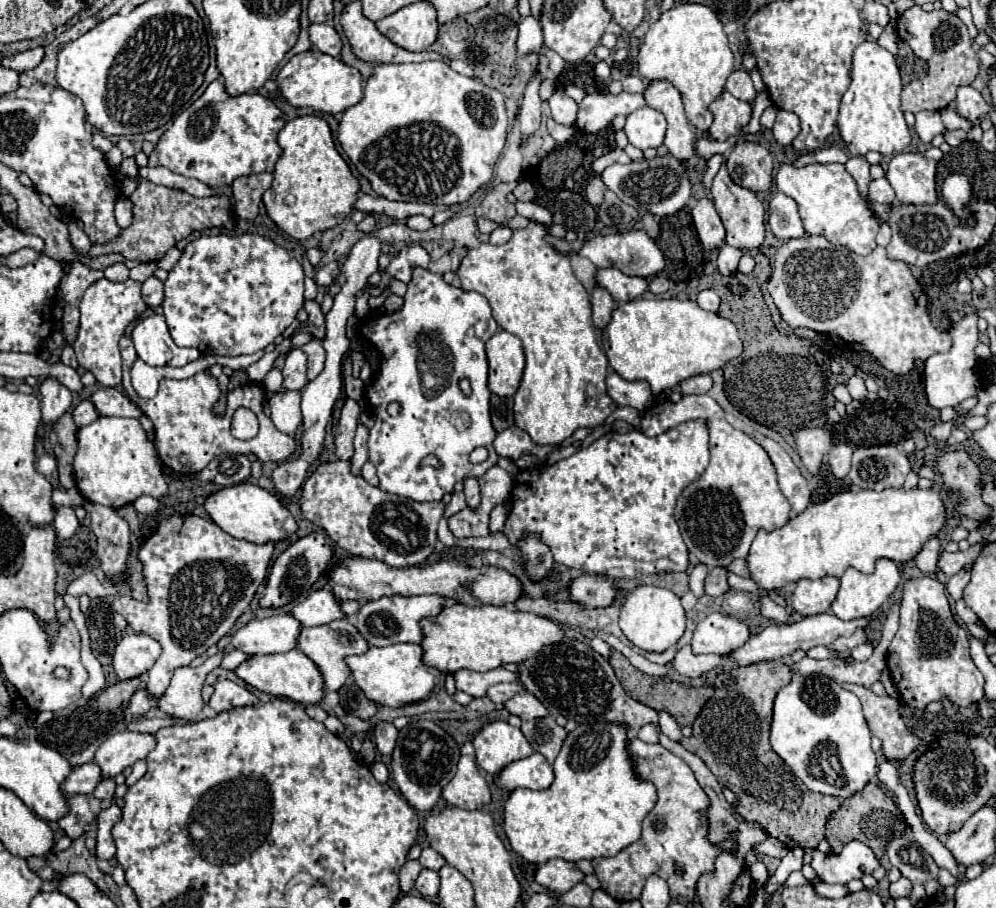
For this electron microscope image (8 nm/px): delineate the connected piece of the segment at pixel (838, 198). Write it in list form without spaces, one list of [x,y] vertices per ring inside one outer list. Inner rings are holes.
[[[839,163],[809,165],[803,169],[795,169],[793,165],[783,165],[775,177],[775,183],[781,193],[795,199],[805,231],[809,235],[823,235],[833,245],[847,247],[857,255],[867,255],[877,247],[875,235],[879,231],[879,221],[871,211],[867,199],[863,199],[863,195],[859,193],[855,179],[845,171],[843,165]]]

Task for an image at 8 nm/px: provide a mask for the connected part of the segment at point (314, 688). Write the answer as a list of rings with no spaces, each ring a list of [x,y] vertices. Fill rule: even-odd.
[[[293,649],[289,653],[281,655],[255,655],[253,659],[241,663],[235,671],[245,683],[251,687],[275,695],[275,697],[287,697],[291,701],[297,701],[301,705],[311,705],[311,703],[321,703],[325,695],[325,681],[323,673],[319,673],[319,667],[301,651]]]

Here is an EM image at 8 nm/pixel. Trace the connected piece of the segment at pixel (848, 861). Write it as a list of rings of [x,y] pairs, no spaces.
[[[849,841],[837,855],[815,851],[811,865],[817,877],[825,883],[849,883],[851,879],[861,879],[863,875],[873,873],[881,863],[871,847],[861,841]]]

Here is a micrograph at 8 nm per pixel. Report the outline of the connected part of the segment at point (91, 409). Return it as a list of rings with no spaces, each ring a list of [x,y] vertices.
[[[81,401],[75,409],[73,409],[73,421],[77,427],[83,427],[83,425],[89,425],[93,423],[95,419],[99,417],[95,405],[91,401]]]

